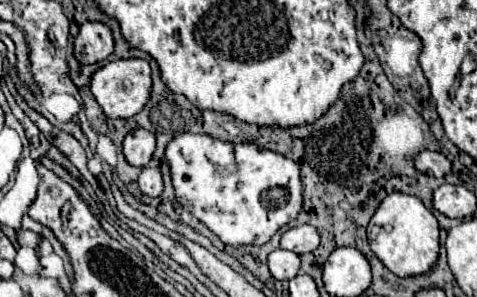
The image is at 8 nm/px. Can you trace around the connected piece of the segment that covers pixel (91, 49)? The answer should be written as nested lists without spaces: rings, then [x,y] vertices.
[[[85,22],[73,42],[73,54],[81,64],[97,64],[113,52],[111,30],[101,22]]]

